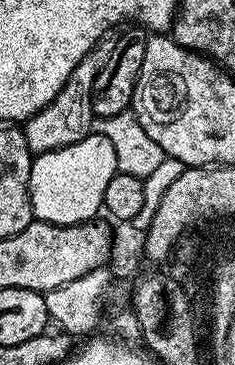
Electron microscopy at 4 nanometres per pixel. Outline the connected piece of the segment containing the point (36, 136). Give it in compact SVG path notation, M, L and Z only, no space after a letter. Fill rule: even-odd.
M114 38L100 39L92 51L85 53L85 57L81 57L77 69L73 69L73 73L69 73L69 82L63 86L61 93L57 93L57 97L53 97L53 101L49 101L49 105L45 105L45 109L41 109L32 119L26 120L22 124L23 136L32 153L44 155L53 149L65 149L65 145L74 145L75 142L84 139L86 135L92 134L90 83L97 77L97 73L101 73L105 61L109 61L109 53L113 53L114 44Z

